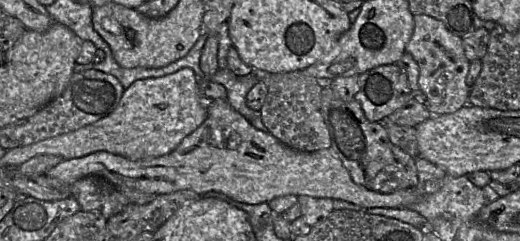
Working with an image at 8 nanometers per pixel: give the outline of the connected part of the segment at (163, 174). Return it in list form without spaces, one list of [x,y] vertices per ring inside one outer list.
[[[227,100],[208,101],[206,120],[170,153],[143,160],[130,160],[106,151],[62,160],[46,176],[71,185],[87,176],[99,176],[120,187],[151,195],[192,190],[200,196],[216,191],[246,204],[268,203],[276,197],[307,195],[357,204],[363,208],[408,208],[424,195],[416,188],[390,194],[356,184],[333,150],[303,152],[283,144],[270,132],[256,129]]]

